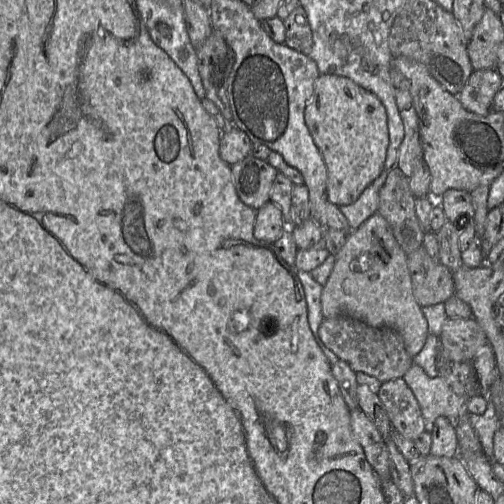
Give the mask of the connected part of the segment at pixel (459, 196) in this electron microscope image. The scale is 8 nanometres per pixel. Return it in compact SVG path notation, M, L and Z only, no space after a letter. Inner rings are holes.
M449 189L436 201L456 230L466 227L474 221L474 208L470 193L464 190Z

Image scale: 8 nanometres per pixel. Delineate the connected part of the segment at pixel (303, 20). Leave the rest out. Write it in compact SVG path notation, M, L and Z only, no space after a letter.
M302 6L294 9L290 15L283 20L285 26L284 44L308 56L313 40L312 31L308 22L306 12Z

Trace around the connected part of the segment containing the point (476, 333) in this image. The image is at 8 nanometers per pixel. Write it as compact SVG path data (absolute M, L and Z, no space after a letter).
M474 318L447 319L439 335L440 346L456 362L471 361L488 341Z

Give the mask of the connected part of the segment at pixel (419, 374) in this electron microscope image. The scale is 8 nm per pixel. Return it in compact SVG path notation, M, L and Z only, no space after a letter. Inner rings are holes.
M414 363L403 379L418 401L425 431L431 433L435 420L440 416L447 418L455 429L467 399L456 394L442 377L431 378Z

